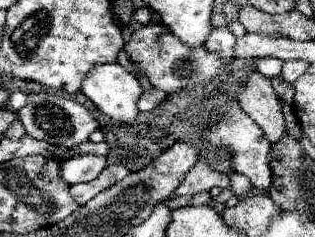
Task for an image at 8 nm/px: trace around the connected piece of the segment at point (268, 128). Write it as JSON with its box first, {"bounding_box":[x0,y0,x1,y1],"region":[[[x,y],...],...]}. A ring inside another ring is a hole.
{"bounding_box":[239,74,285,144],"region":[[[251,74],[245,86],[239,90],[241,108],[257,122],[271,144],[277,144],[285,134],[285,118],[281,112],[281,100],[275,94],[271,80],[263,74]]]}

